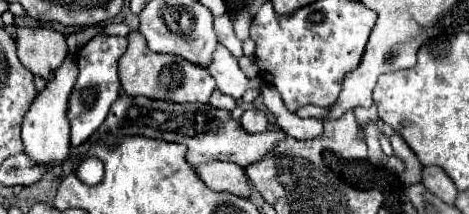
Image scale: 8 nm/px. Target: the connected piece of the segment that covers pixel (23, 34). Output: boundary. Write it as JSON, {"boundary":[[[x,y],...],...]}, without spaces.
{"boundary":[[[18,28],[16,48],[22,66],[46,82],[68,56],[66,38],[52,28]]]}

